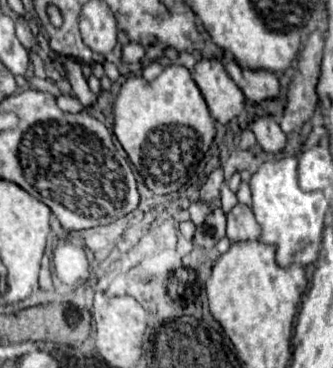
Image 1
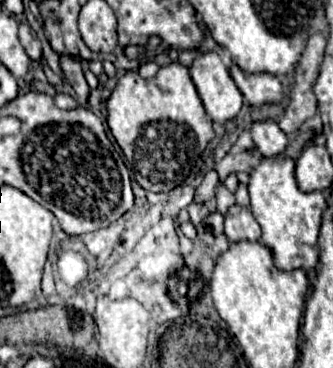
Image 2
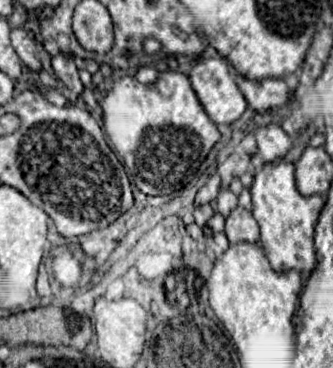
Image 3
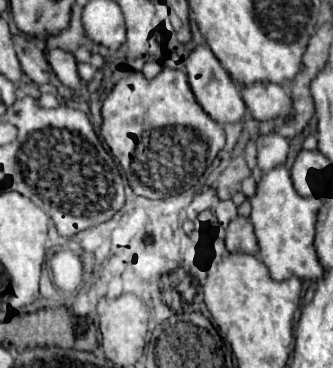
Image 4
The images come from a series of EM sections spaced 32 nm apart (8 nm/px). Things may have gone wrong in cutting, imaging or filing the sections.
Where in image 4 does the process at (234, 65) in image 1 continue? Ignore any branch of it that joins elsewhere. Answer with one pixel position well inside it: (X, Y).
(266, 102)

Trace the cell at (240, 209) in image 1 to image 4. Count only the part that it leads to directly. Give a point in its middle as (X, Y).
(240, 237)

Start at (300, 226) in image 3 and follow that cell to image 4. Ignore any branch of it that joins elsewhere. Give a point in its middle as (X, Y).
(284, 222)

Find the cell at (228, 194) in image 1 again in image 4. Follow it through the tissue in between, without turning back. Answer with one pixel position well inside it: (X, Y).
(226, 210)

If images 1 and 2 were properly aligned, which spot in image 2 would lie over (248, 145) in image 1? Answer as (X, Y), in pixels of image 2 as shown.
(244, 144)

